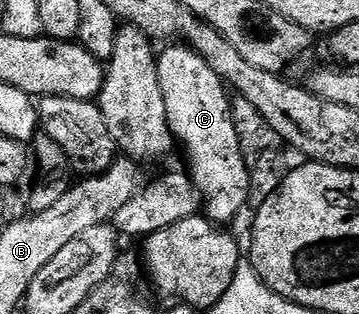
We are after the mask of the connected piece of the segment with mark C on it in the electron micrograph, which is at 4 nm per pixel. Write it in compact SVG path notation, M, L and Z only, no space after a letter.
M175 42L164 48L167 49L164 52L162 49L157 56L157 78L161 82L161 94L165 94L167 125L178 147L180 144L187 155L186 167L197 190L203 195L202 211L208 220L220 226L227 226L227 223L251 200L251 179L245 166L245 158L241 158L241 142L237 142L235 119L231 117L233 100L232 97L227 97L228 85L201 54L197 54L186 44Z

